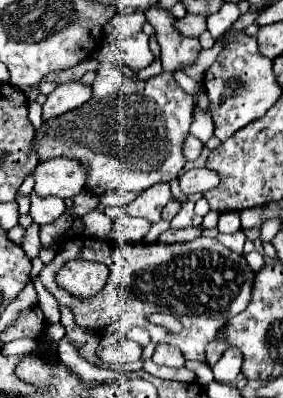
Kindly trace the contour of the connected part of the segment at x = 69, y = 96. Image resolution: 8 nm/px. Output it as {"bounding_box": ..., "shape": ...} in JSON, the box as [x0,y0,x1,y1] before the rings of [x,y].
{"bounding_box":[43,81,91,121],"shape":[[[79,81],[57,85],[53,93],[47,95],[47,101],[43,105],[43,121],[61,117],[63,113],[77,109],[91,97],[91,87],[81,85]]]}

